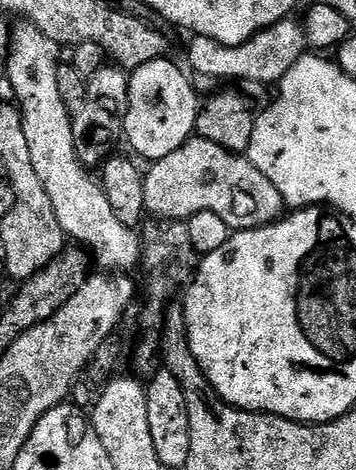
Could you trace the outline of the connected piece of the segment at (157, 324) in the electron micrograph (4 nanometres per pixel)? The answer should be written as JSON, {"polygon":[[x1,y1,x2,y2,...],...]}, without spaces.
{"polygon":[[158,218,144,223,139,234,141,240,141,262,155,277,149,282,149,295,145,298,145,307,141,310,141,327,137,330,137,343,133,346,133,366,136,377,141,380,154,378,161,369,161,333,165,327,165,310,174,301,177,286,171,279,165,278,169,269,184,254,191,251,191,235,187,232,187,221,175,218]]}

